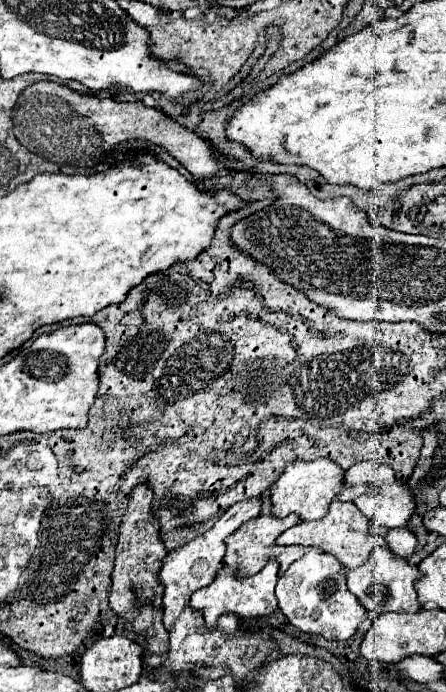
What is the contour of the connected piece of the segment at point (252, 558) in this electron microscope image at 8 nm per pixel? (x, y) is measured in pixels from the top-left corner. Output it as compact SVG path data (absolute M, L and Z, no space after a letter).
M288 514L286 518L258 516L258 518L248 520L246 524L242 524L242 526L236 530L236 534L230 534L230 536L226 538L224 564L230 564L230 566L236 564L240 576L252 576L252 574L256 574L256 572L260 572L268 560L274 558L274 560L280 562L280 576L282 576L282 574L286 572L286 568L288 568L294 560L298 560L298 558L302 558L306 552L310 552L310 548L278 546L278 544L276 544L276 538L278 538L284 530L292 528L294 524L298 524L298 520L300 520L300 518L298 518L296 514Z

